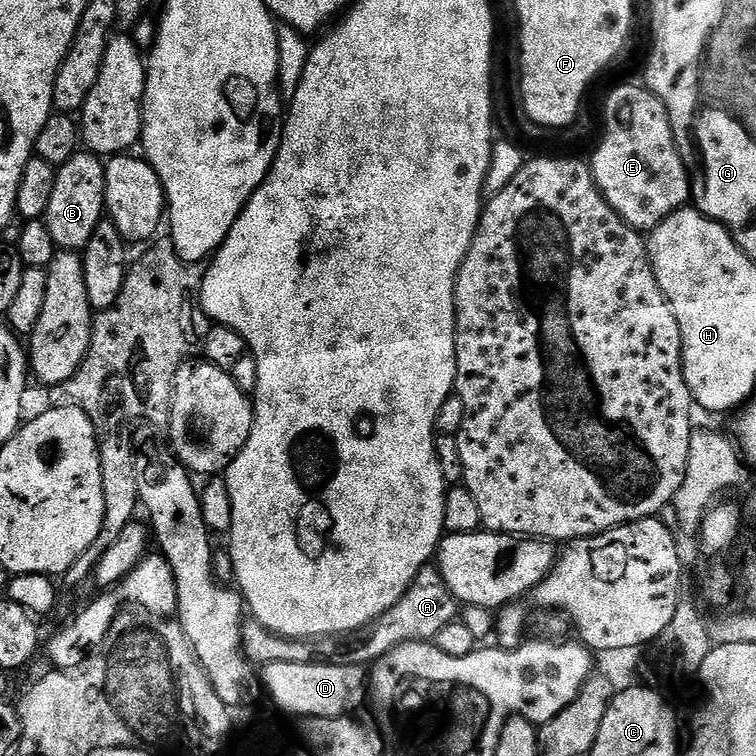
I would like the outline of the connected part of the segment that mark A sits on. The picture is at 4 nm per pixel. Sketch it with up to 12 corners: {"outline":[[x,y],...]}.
{"outline":[[423,564],[390,610],[328,648],[371,666],[399,644],[435,641],[458,601]]}

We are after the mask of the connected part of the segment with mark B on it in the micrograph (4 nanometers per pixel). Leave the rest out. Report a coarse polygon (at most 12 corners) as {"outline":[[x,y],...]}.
{"outline":[[77,151],[56,169],[44,223],[83,250],[105,219],[105,161]]}

